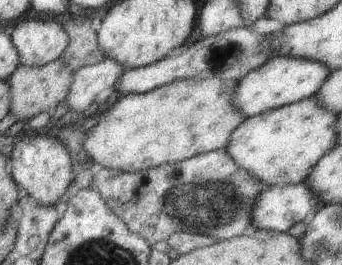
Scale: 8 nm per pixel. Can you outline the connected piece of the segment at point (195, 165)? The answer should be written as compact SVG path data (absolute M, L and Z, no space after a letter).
M214 150L191 157L190 159L160 165L146 171L120 172L102 168L89 186L96 189L106 201L106 205L126 223L132 233L141 235L151 245L166 241L172 233L190 232L214 237L217 241L232 239L252 230L252 205L260 191L267 187L256 181L248 171L240 169L226 150Z

